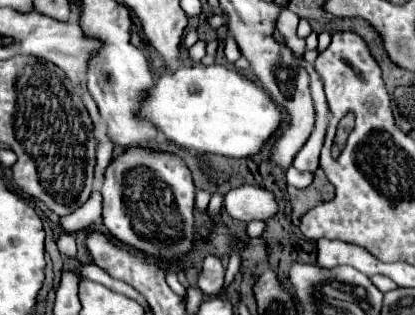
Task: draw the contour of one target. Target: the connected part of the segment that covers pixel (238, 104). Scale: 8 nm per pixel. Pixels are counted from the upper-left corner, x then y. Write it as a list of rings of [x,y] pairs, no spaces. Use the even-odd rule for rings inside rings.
[[[225,65],[181,67],[177,73],[163,73],[143,99],[139,117],[151,121],[179,147],[235,159],[259,155],[283,119],[281,109],[261,85]]]

